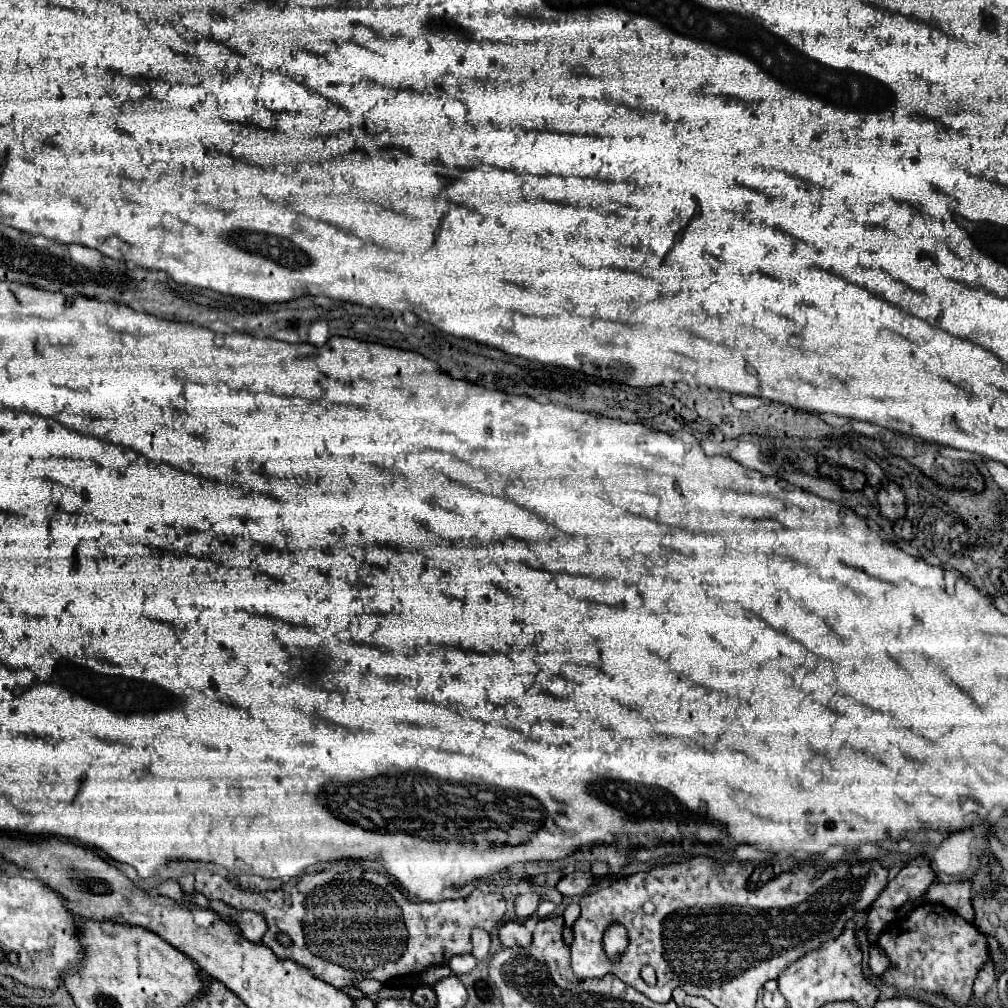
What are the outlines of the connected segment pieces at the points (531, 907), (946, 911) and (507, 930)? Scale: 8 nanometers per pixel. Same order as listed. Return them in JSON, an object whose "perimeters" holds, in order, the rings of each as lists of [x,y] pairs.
{"perimeters":[[[[528,890],[528,892],[520,892],[514,900],[514,908],[516,908],[516,916],[518,918],[528,918],[536,912],[538,908],[538,900],[540,900],[540,894],[534,892],[534,890]]],[[[924,902],[916,906],[906,918],[898,920],[901,920],[900,926],[896,922],[888,924],[888,928],[878,938],[880,946],[896,964],[896,968],[888,970],[882,980],[904,990],[914,988],[928,992],[946,992],[946,996],[950,996],[958,1004],[968,1004],[976,974],[988,958],[988,944],[984,934],[974,924],[960,918],[956,912],[936,902]]],[[[506,922],[504,926],[500,926],[498,938],[500,938],[500,942],[506,948],[512,948],[512,946],[528,946],[532,942],[532,934],[520,922]]]]}

